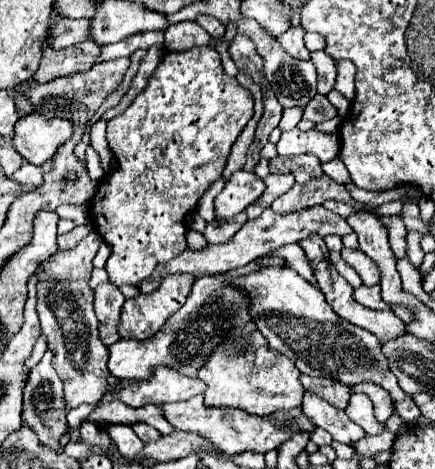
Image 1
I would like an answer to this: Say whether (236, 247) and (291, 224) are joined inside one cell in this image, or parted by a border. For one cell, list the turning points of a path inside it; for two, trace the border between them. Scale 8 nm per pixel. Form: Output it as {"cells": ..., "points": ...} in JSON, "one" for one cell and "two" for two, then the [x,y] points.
{"cells":"one","points":[[262,236]]}

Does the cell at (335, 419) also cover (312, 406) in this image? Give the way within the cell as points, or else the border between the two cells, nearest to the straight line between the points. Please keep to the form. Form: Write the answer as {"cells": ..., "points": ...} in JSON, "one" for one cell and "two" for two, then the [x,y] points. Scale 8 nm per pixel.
{"cells":"one","points":[[321,406]]}

